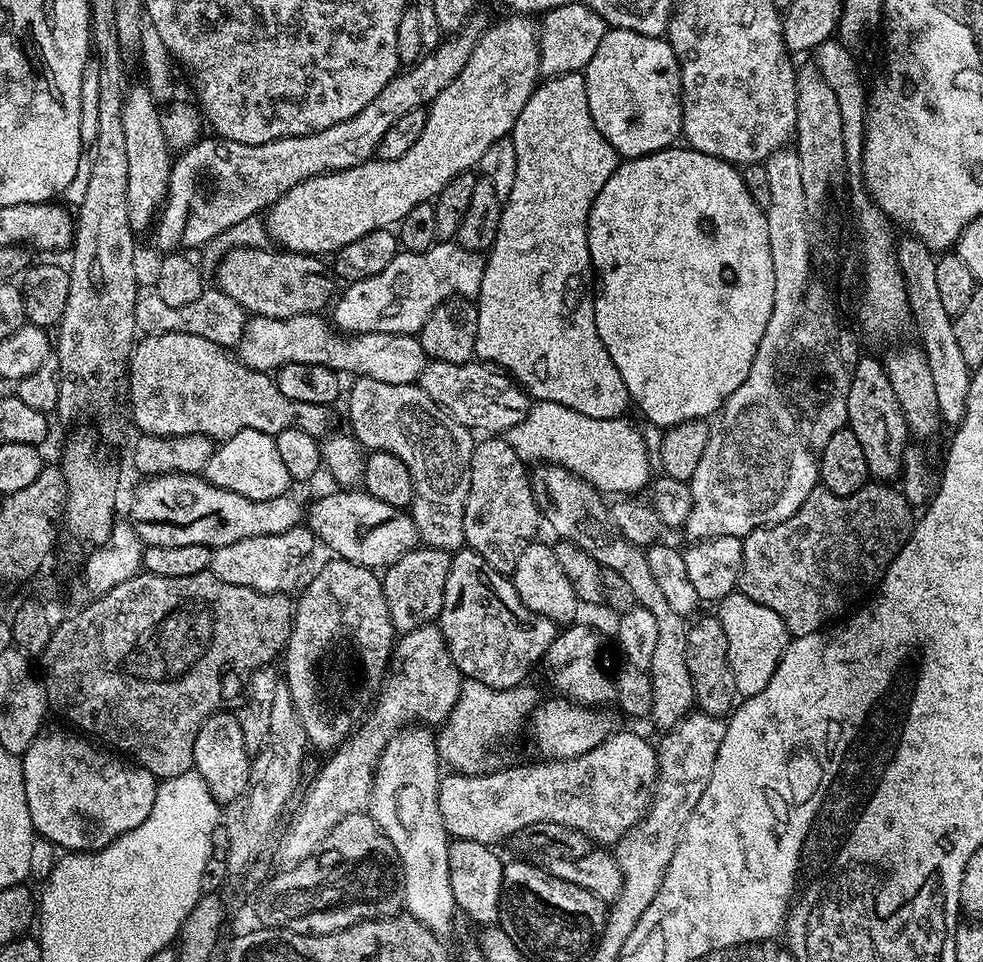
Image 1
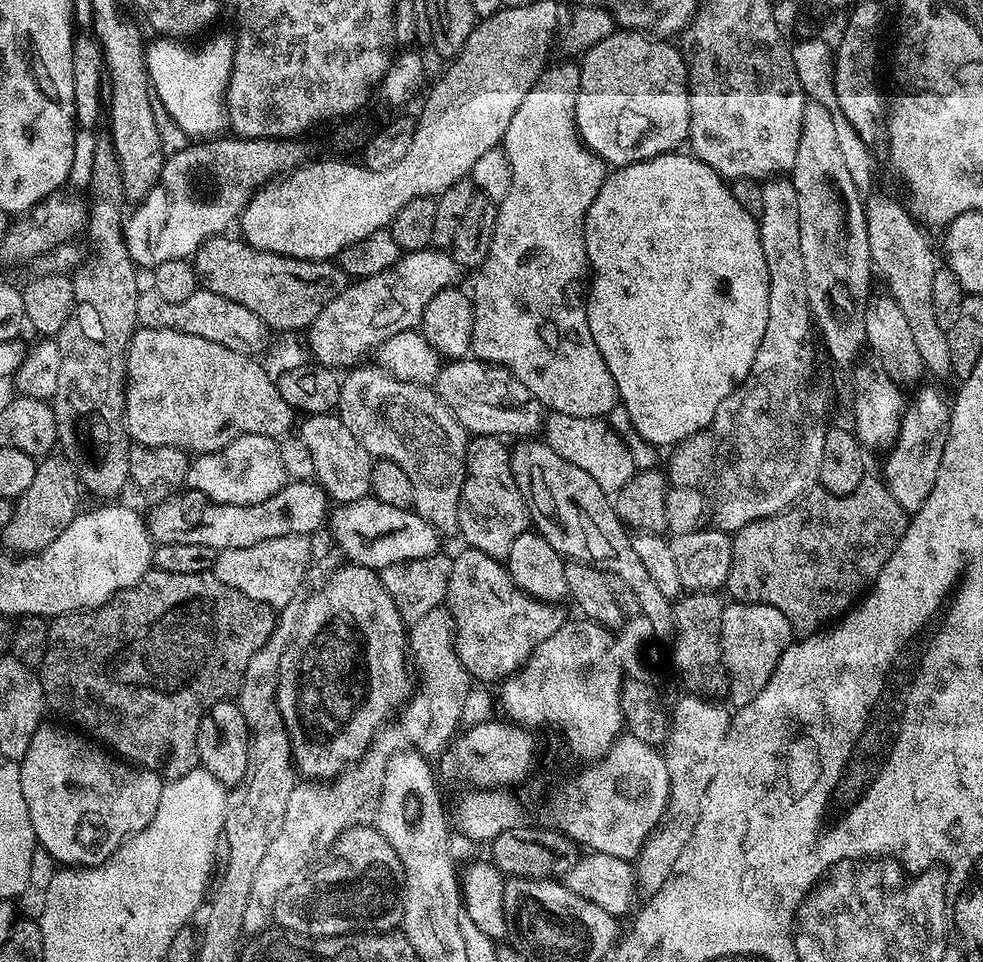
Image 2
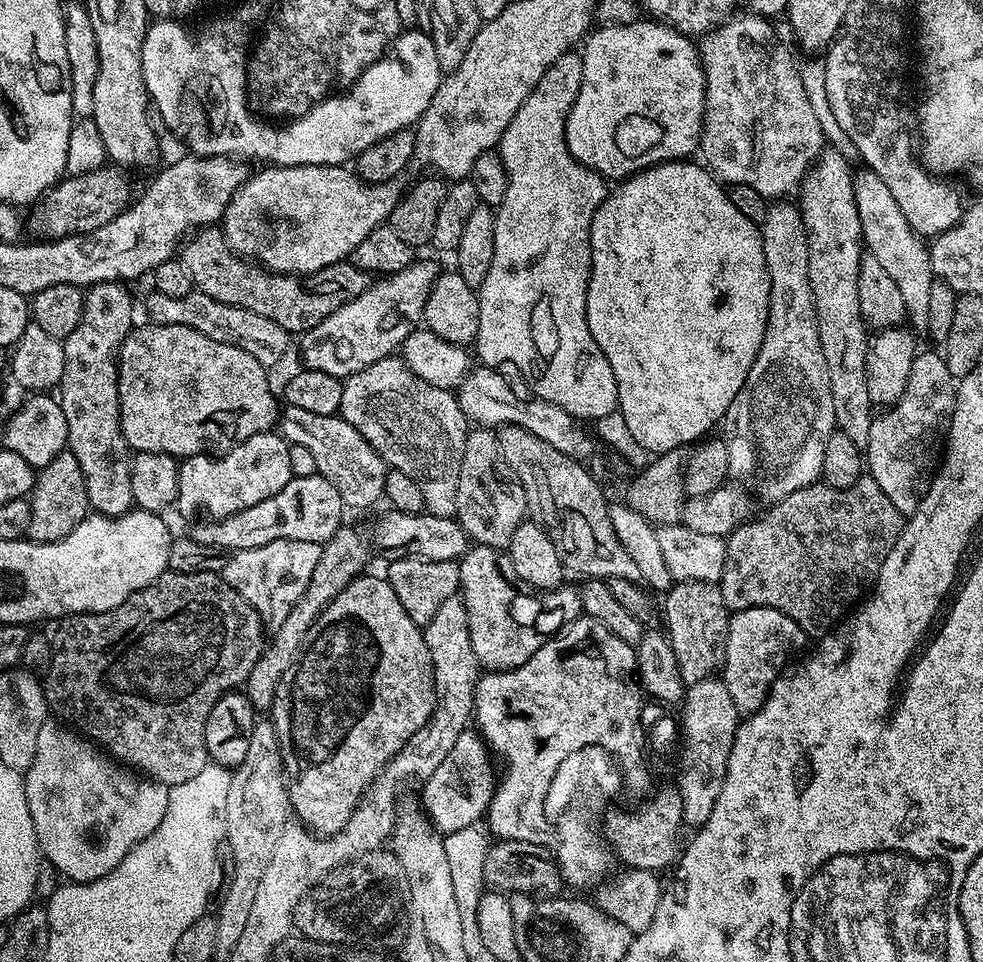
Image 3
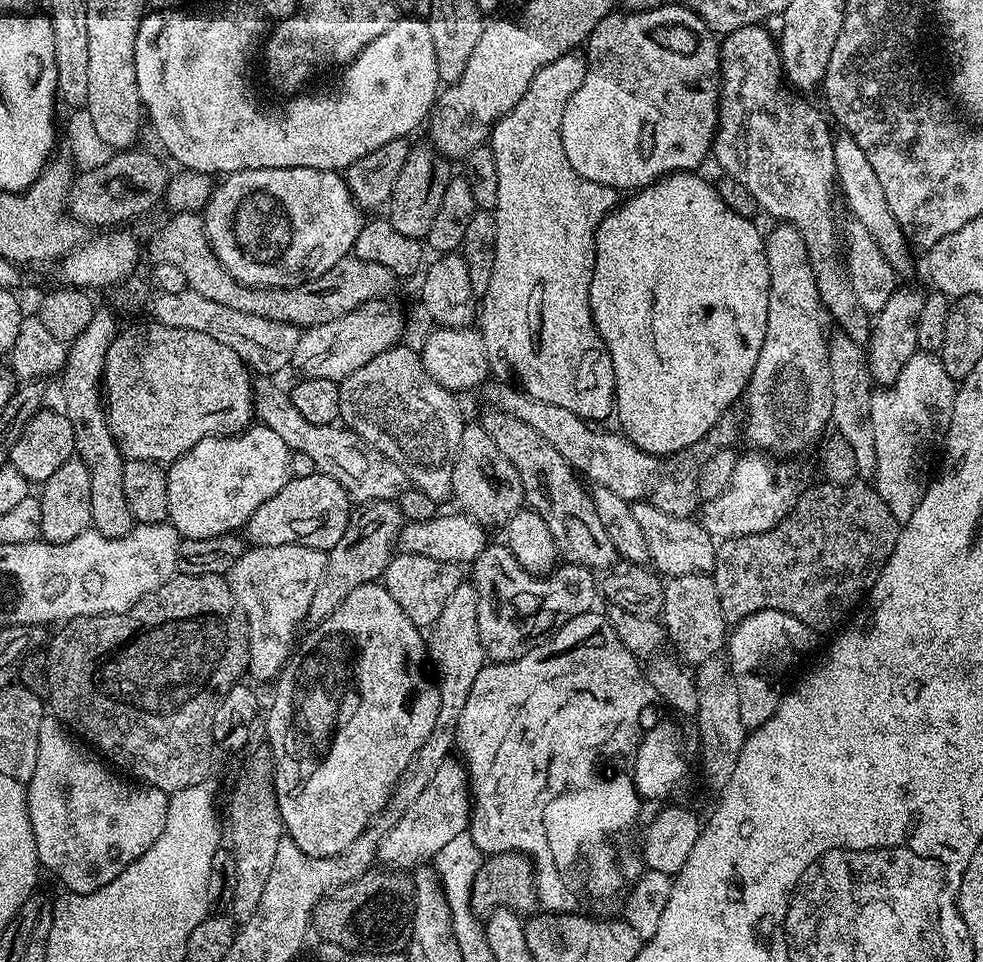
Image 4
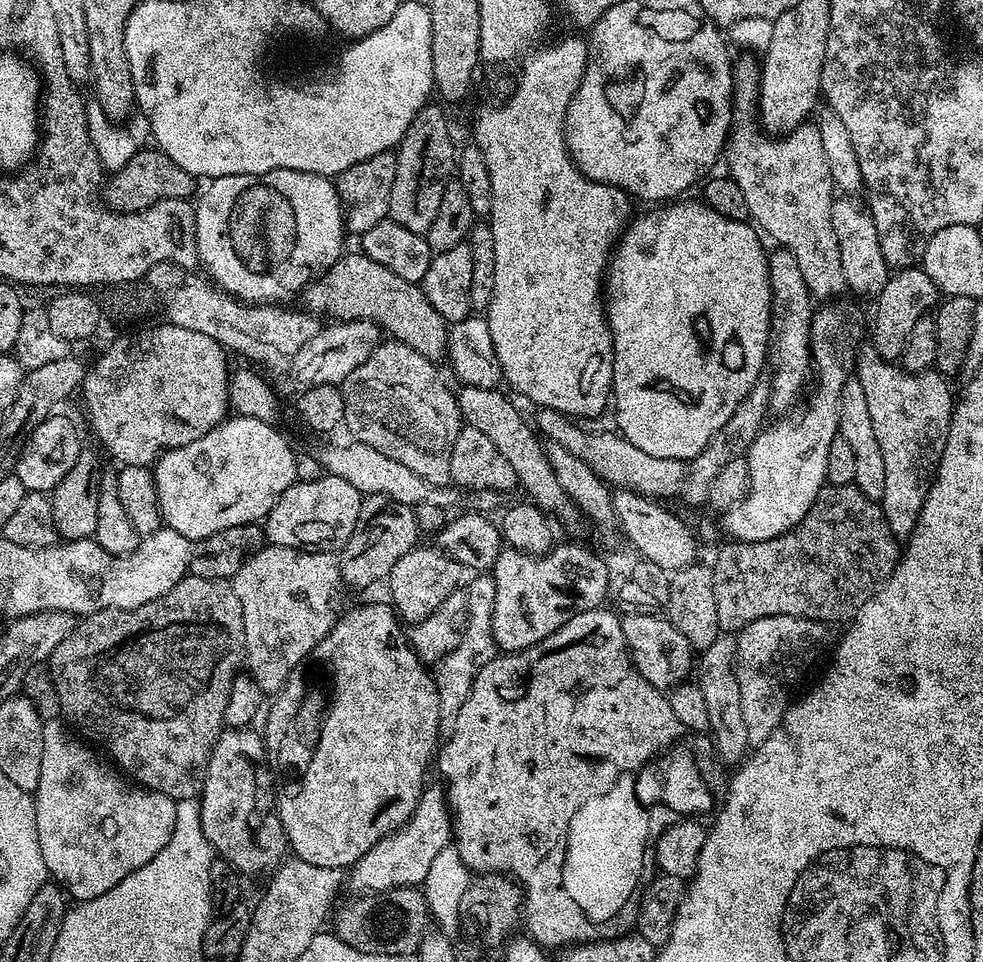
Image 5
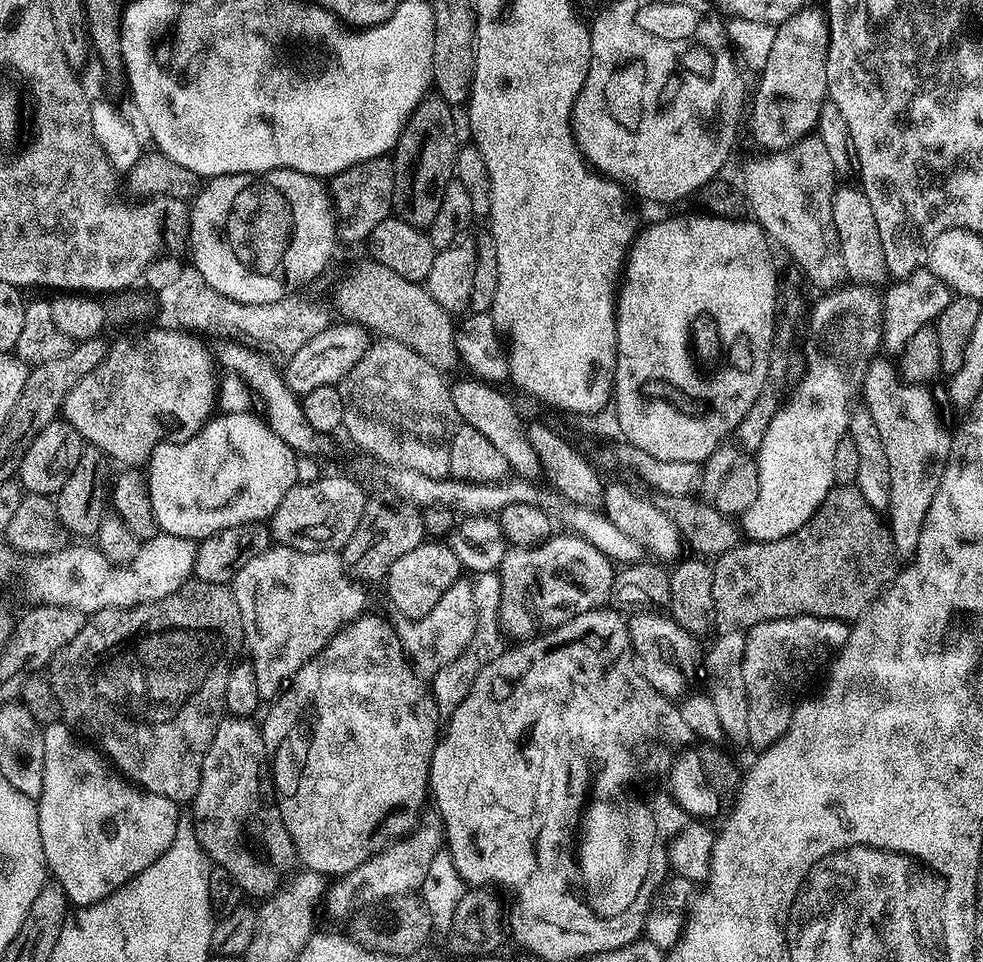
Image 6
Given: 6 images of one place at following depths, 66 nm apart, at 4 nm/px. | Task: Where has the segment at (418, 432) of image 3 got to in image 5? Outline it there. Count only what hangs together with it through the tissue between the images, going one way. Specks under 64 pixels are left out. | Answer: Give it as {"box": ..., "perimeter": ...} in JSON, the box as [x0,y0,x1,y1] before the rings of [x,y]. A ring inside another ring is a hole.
{"box":[339,339,462,486],"perimeter":[[[389,339],[377,344],[370,358],[345,378],[339,390],[344,396],[344,424],[357,441],[402,462],[426,482],[444,486],[450,481],[450,454],[462,417],[457,393],[444,385],[436,368],[418,350]]]}

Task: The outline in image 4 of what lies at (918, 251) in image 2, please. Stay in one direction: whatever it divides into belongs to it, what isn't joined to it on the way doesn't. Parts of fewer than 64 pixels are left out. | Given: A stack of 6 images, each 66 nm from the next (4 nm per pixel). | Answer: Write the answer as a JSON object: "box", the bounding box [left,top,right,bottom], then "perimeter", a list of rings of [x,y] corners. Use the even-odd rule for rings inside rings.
{"box":[833,132,910,272],"perimeter":[[[845,132],[833,137],[834,164],[837,187],[842,190],[849,215],[856,221],[860,221],[862,226],[870,234],[873,234],[875,242],[883,256],[891,262],[893,268],[902,272],[909,264],[908,252],[910,245],[904,236],[904,232],[898,226],[897,220],[890,214],[889,207],[886,206],[886,198],[879,185],[878,178],[875,177],[874,170],[871,169],[870,162],[866,159],[865,151],[856,143],[854,138]]]}

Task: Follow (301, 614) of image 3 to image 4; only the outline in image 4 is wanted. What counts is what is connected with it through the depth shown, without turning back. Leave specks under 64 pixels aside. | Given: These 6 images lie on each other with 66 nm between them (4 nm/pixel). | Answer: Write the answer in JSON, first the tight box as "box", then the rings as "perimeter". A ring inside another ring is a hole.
{"box":[306,500,405,625],"perimeter":[[[372,500],[357,503],[352,510],[352,517],[348,520],[346,534],[342,534],[333,548],[327,549],[328,561],[322,582],[318,582],[318,590],[314,592],[314,599],[310,602],[310,610],[306,617],[309,625],[321,624],[350,594],[350,590],[358,590],[358,586],[371,584],[383,577],[386,566],[392,561],[398,548],[405,526],[405,518],[400,513],[400,505],[393,500]]]}

